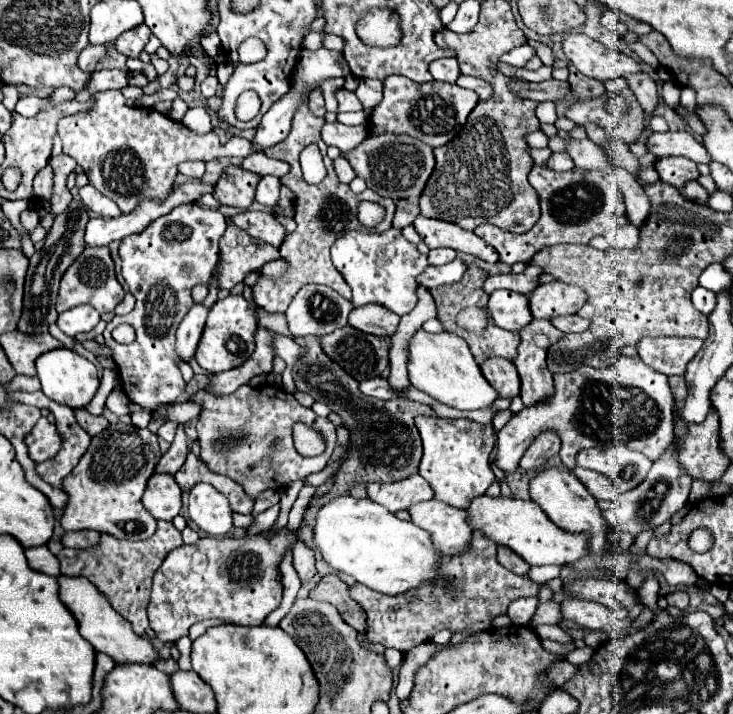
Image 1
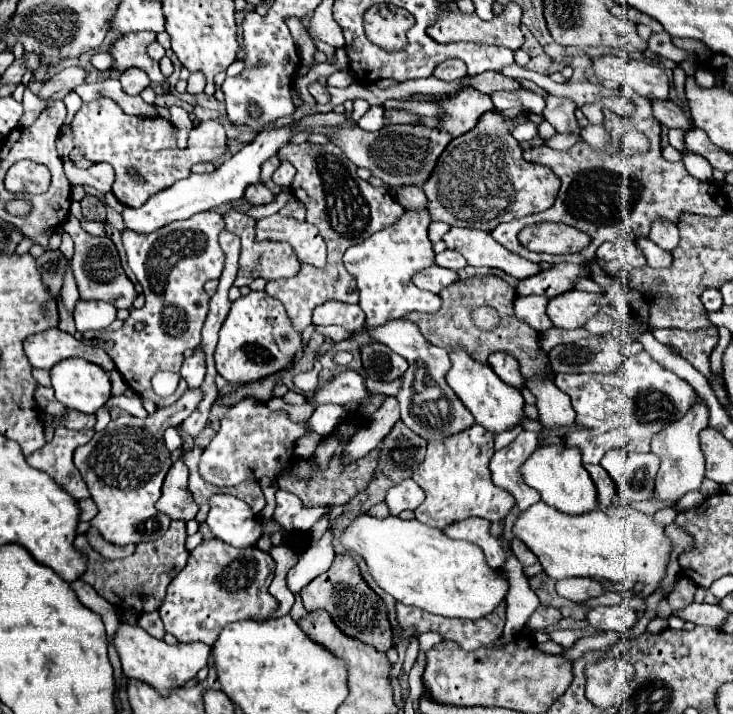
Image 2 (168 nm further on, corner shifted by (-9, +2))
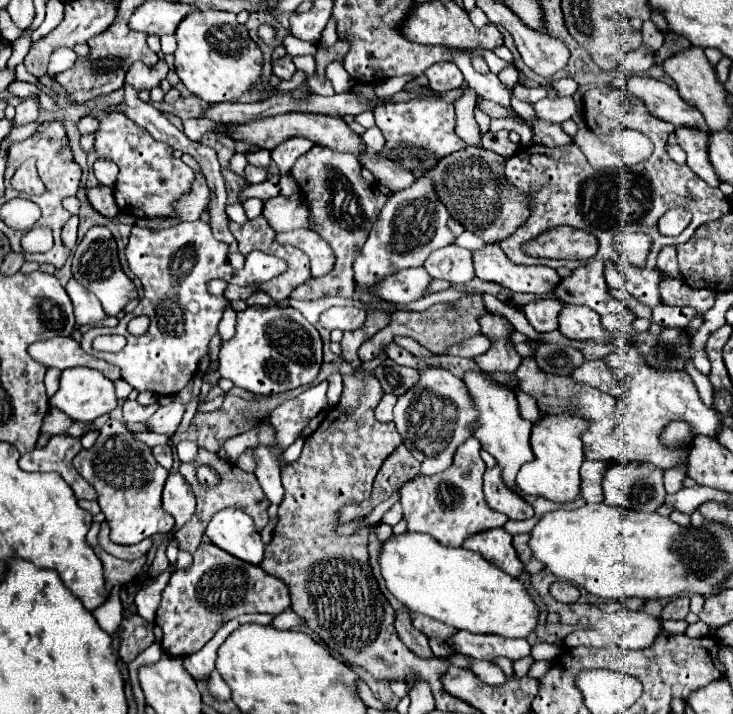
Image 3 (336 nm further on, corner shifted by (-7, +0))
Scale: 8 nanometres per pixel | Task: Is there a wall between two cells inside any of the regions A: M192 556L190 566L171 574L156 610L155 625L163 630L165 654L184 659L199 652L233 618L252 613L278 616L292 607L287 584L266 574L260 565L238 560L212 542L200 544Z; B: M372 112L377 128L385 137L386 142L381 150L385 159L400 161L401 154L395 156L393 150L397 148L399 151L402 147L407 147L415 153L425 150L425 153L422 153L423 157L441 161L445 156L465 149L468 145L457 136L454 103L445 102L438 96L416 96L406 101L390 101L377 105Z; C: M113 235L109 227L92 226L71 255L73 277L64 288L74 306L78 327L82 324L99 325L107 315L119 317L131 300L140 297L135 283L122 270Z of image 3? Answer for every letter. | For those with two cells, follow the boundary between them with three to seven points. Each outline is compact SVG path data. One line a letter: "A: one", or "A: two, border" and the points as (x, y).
A: one
B: one
C: two, border (72, 278), (74, 277), (97, 298), (106, 315)

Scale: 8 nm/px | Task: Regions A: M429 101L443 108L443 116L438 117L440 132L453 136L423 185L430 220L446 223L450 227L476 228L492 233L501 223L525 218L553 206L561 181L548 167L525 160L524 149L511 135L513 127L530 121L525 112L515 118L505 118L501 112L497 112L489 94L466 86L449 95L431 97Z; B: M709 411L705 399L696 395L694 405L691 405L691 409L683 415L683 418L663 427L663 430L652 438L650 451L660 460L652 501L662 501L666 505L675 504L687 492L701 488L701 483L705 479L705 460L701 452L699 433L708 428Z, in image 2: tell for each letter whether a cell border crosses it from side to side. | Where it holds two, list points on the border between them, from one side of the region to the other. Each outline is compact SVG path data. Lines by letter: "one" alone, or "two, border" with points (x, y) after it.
A: two, border (494, 109), (485, 111), (470, 129), (453, 138)
B: one

